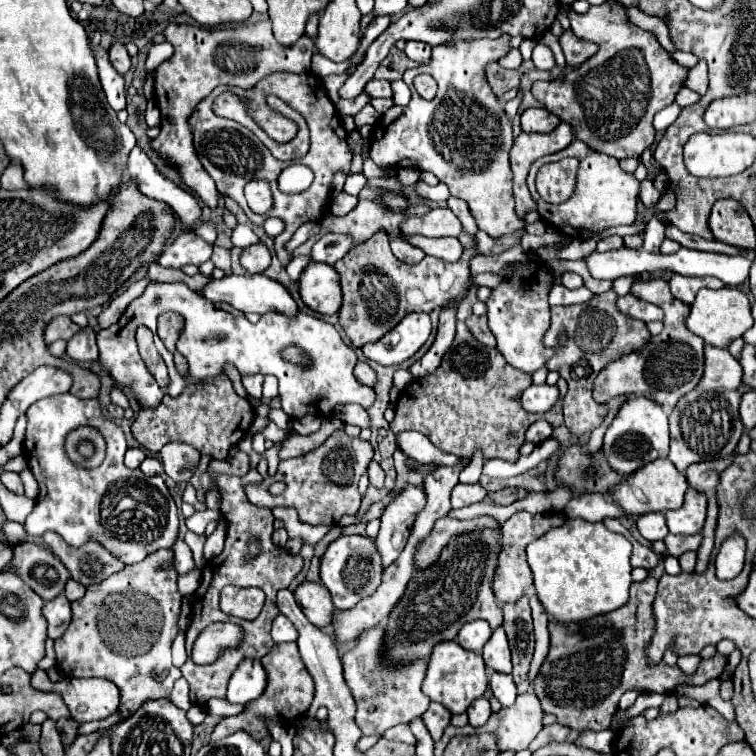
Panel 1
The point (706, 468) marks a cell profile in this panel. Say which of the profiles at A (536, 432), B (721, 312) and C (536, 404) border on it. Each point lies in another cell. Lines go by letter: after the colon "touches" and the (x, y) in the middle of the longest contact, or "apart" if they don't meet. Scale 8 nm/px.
A: apart
B: apart
C: apart

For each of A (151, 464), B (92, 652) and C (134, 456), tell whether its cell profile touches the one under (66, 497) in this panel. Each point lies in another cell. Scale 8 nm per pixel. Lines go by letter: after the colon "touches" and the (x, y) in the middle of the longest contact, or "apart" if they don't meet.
A: touches (147, 475)
B: touches (148, 555)
C: touches (124, 461)

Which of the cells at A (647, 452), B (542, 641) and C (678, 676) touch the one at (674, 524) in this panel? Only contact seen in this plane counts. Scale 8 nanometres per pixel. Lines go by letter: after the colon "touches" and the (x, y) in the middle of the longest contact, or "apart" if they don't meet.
A: apart
B: apart
C: apart

